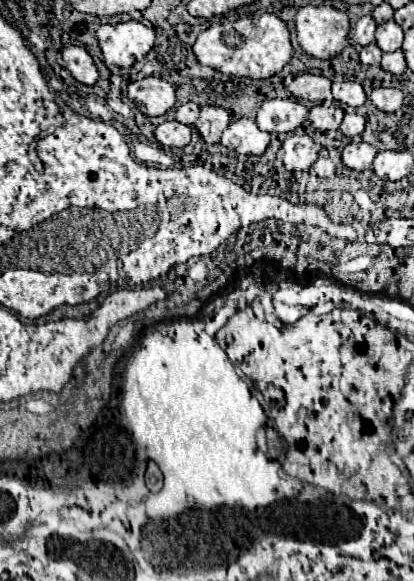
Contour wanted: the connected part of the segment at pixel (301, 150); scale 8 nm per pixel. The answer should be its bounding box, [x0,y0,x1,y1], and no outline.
[282,134,318,172]

